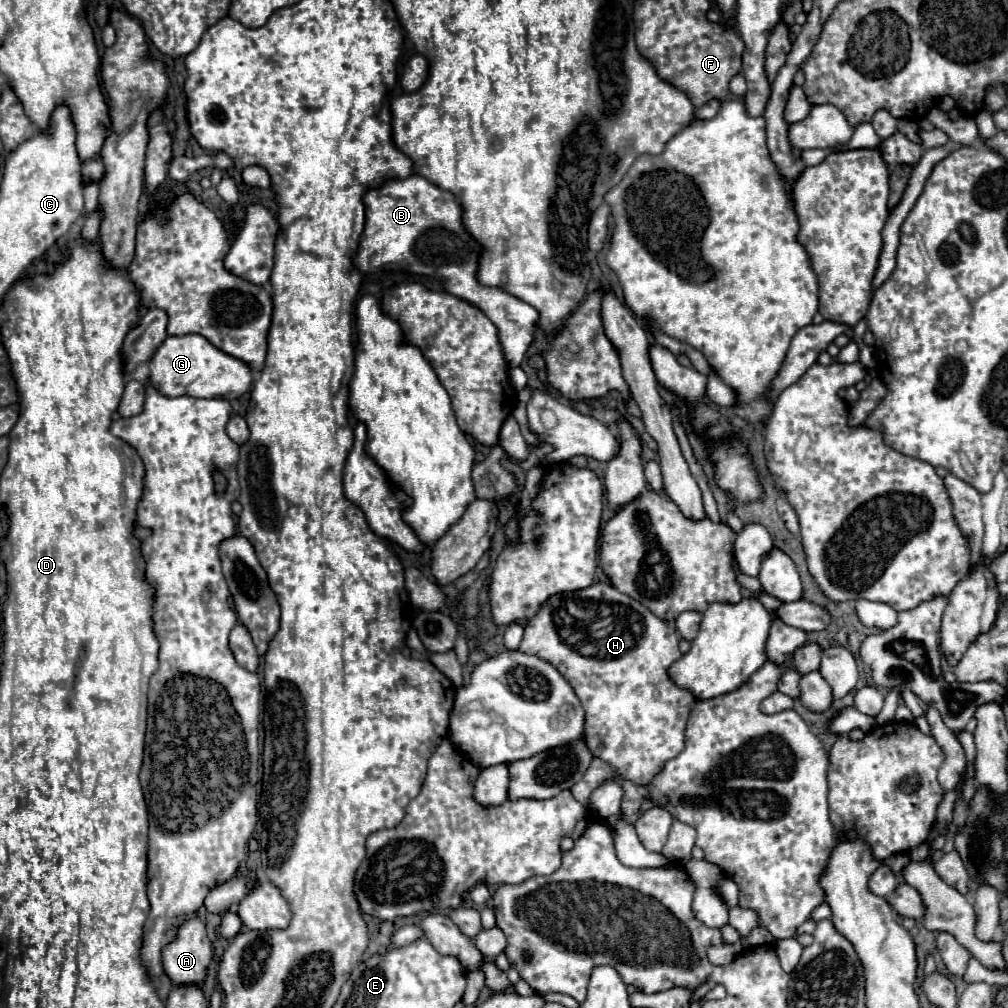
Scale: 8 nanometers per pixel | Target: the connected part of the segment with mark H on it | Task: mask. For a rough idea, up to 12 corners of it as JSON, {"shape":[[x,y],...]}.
{"shape":[[611,584],[549,598],[519,650],[585,710],[585,742],[647,786],[697,700],[677,630]]}

